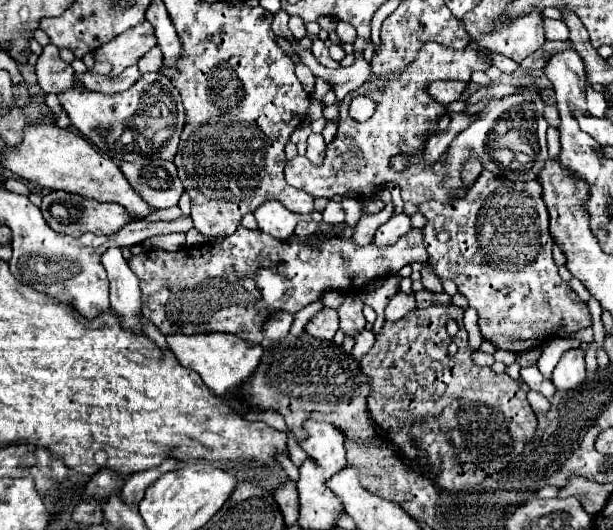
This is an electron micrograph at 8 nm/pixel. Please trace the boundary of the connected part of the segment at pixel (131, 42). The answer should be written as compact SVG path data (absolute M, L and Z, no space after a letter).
M132 27L110 43L94 49L94 59L98 63L110 63L112 70L110 76L122 73L126 67L136 65L142 55L146 55L156 45L156 37L152 27Z

